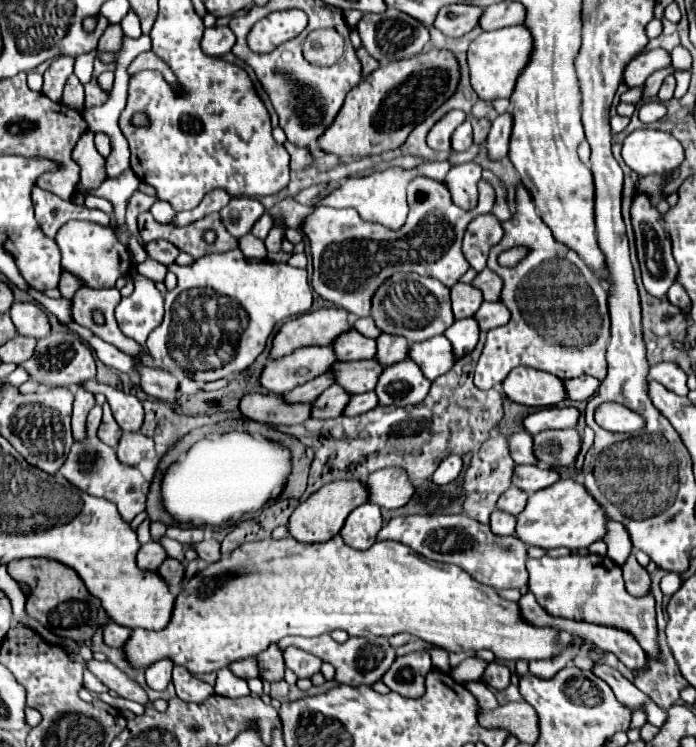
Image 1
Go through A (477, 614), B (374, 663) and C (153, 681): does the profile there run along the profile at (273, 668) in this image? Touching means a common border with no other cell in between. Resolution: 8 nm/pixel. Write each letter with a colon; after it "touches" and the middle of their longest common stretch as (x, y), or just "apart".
A: touches (266, 648)
B: touches (279, 648)
C: apart

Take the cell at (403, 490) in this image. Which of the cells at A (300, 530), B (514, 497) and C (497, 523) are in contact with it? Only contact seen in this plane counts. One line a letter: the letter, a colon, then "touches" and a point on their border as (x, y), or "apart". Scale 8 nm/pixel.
A: touches (368, 488)
B: apart
C: apart

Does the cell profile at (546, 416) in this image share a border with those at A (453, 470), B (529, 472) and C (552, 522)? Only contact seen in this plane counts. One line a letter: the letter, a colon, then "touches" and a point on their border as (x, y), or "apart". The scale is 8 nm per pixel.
A: apart
B: apart
C: apart

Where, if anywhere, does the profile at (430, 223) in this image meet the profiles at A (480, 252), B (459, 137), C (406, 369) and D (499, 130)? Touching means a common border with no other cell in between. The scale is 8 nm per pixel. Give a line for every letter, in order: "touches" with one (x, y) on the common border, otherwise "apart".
A: touches (464, 235)
B: apart
C: apart
D: apart

